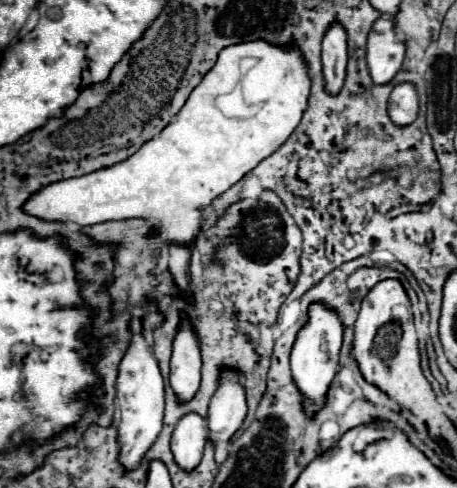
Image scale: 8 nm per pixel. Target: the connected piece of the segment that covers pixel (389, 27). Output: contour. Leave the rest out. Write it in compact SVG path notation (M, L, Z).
M393 18L375 20L367 38L367 64L375 84L387 84L399 72L405 56L405 44L397 38Z

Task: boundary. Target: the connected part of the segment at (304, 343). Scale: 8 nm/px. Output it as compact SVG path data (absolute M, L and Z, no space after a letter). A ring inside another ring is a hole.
M313 302L309 304L307 310L307 322L297 334L297 340L291 350L291 372L297 388L301 394L307 398L305 406L307 412L313 414L325 404L325 394L329 390L329 384L337 372L337 362L339 362L339 350L341 350L341 336L343 336L343 324L339 320L339 314L329 308L323 302Z

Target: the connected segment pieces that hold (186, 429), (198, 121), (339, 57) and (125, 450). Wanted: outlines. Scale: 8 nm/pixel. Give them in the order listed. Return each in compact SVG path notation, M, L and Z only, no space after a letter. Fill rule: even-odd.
M185 414L171 436L171 450L181 468L191 470L201 462L207 440L207 424L199 414Z
M259 38L253 42L227 46L219 52L215 66L191 92L175 120L167 124L155 138L145 142L131 158L79 178L67 178L43 186L25 200L23 212L47 222L75 222L79 226L127 218L155 220L161 226L165 238L173 244L169 250L169 272L173 276L173 282L181 290L187 290L187 244L199 232L205 210L217 196L227 192L249 170L253 170L261 160L269 158L279 146L287 142L309 106L309 86L311 80L307 74L307 64L295 42L289 42L287 46L273 46L267 40Z
M333 22L323 36L323 78L329 94L339 94L347 66L347 30Z
M131 316L129 320L131 340L125 356L119 362L117 374L117 404L121 408L121 422L117 426L121 454L119 460L123 468L133 470L139 466L143 454L149 450L151 442L155 442L161 426L163 426L163 376L159 370L159 362L153 356L151 342L143 334L143 316Z

